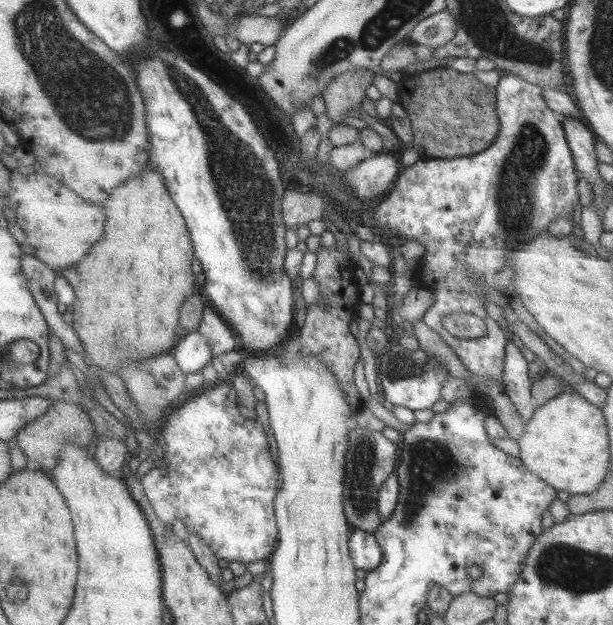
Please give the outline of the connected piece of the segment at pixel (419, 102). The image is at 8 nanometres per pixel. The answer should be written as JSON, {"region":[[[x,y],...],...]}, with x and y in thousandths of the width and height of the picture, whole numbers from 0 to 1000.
{"region":[[[731,106],[662,120],[649,163],[670,189],[672,235],[684,246],[716,254],[780,246],[814,216],[809,142],[788,134],[772,117],[754,117]]]}

